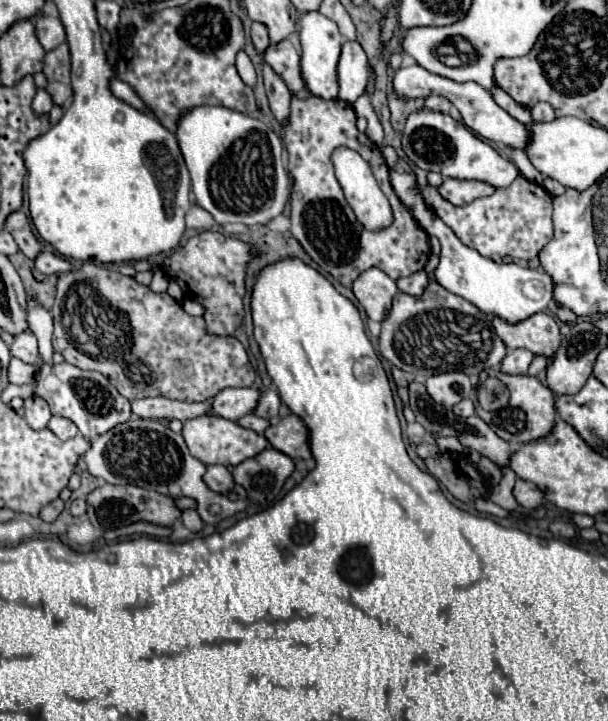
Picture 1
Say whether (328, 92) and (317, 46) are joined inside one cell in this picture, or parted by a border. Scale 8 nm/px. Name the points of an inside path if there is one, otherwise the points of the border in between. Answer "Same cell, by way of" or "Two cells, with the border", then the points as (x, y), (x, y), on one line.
Same cell, by way of (314, 83)

